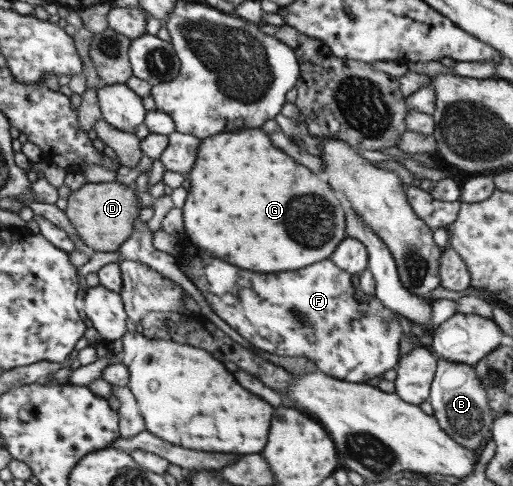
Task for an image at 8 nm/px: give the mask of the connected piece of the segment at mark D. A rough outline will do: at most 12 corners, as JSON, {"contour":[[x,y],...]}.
{"contour":[[86,183],[66,217],[98,252],[117,252],[139,212],[134,185]]}

